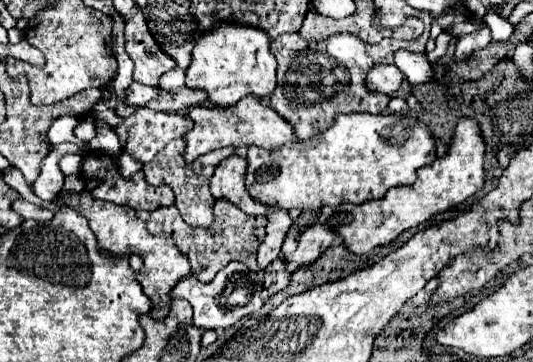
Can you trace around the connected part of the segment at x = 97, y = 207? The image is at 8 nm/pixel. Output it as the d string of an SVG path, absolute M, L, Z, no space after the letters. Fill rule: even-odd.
M85 198L81 202L81 210L87 216L91 230L95 232L99 246L105 250L111 250L113 254L139 254L143 258L143 268L137 272L137 280L145 292L145 296L151 300L151 316L153 318L165 318L167 316L167 306L169 306L169 290L185 276L193 276L189 260L177 250L175 242L167 234L157 234L153 236L147 230L145 220L137 216L135 210L129 206L117 206L107 200L91 200Z

